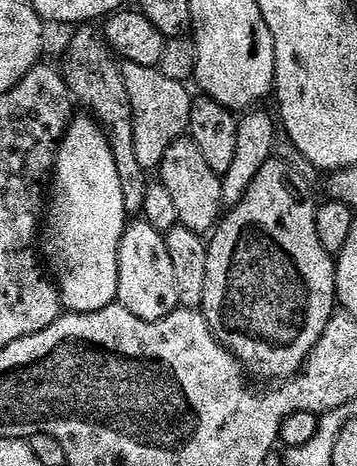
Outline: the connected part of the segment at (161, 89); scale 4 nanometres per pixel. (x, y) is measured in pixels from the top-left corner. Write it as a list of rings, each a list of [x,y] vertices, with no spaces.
[[[122,62],[122,84],[126,90],[128,118],[134,126],[134,155],[143,172],[157,171],[164,160],[164,152],[173,142],[187,133],[190,122],[192,94],[183,83],[168,80],[152,66]]]

